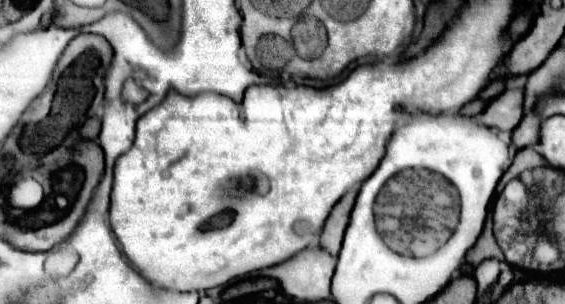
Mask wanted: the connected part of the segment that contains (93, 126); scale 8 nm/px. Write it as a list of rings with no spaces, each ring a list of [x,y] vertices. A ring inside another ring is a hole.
[[[92,116],[84,122],[82,130],[80,130],[80,136],[86,138],[86,140],[96,140],[100,134],[100,118],[98,116]]]

